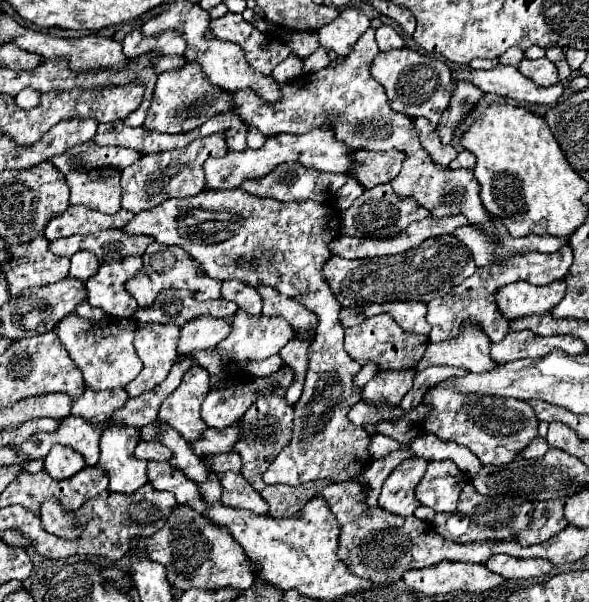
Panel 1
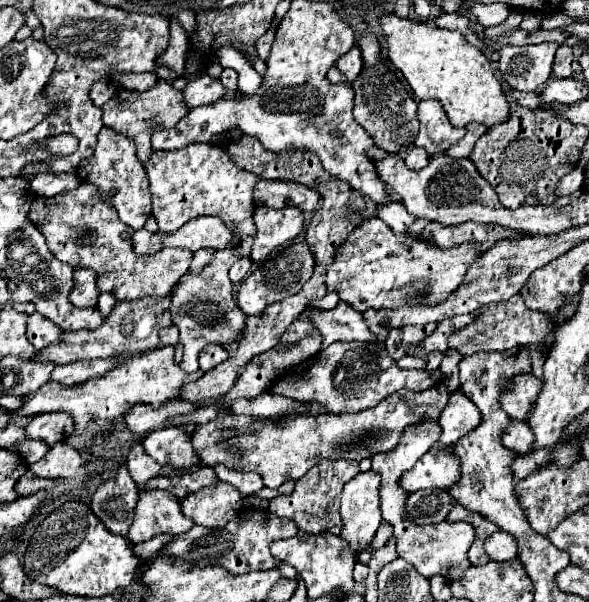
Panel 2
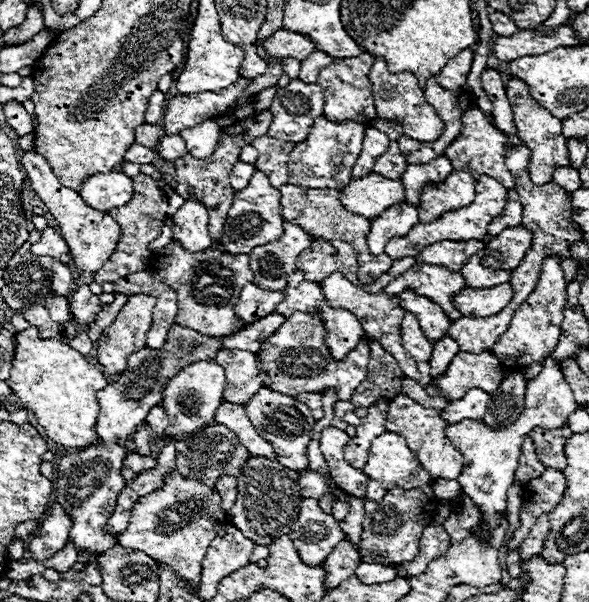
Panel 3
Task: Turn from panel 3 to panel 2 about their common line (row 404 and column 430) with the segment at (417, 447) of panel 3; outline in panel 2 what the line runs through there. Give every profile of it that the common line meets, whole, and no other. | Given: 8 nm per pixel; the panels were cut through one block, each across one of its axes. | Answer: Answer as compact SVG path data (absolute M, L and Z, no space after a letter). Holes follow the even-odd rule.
M436 384L424 392L398 390L372 408L354 414L320 414L318 418L298 418L298 422L290 422L290 426L282 426L282 430L278 430L278 426L262 426L260 418L230 414L222 420L198 426L192 434L192 446L202 454L202 462L208 466L224 464L234 470L258 472L264 480L264 486L278 488L288 480L300 480L316 462L324 458L360 462L364 458L372 458L374 454L394 450L402 438L404 428L420 424L422 420L438 422L450 394L452 392L444 384ZM254 422L262 426L258 434L238 434L238 438L222 442L222 434L226 430L250 430Z

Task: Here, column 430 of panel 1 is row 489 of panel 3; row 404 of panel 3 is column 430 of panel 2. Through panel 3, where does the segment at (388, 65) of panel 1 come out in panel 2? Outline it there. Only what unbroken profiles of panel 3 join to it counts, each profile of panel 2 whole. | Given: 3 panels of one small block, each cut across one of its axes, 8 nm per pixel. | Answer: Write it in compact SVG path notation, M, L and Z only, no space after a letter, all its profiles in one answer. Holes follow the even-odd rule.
M422 100L418 102L416 118L420 122L420 132L414 140L416 146L426 148L430 158L442 154L454 142L458 142L464 134L464 128L450 126L442 104L438 100Z

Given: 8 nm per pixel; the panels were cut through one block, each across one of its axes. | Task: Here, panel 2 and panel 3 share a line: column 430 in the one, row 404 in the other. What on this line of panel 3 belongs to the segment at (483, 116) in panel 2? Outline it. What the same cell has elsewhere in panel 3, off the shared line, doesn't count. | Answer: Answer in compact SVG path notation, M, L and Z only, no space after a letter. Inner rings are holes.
M34 326L16 334L16 356L6 384L18 396L20 404L36 414L38 424L56 444L82 450L98 442L98 434L94 432L100 410L96 392L106 388L108 380L86 356L68 344L60 344L54 338L40 340Z

